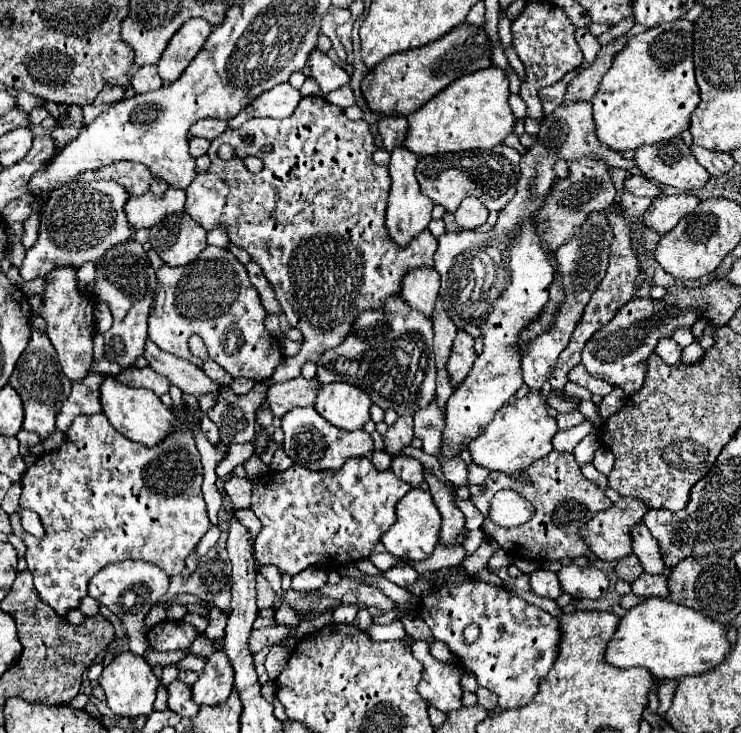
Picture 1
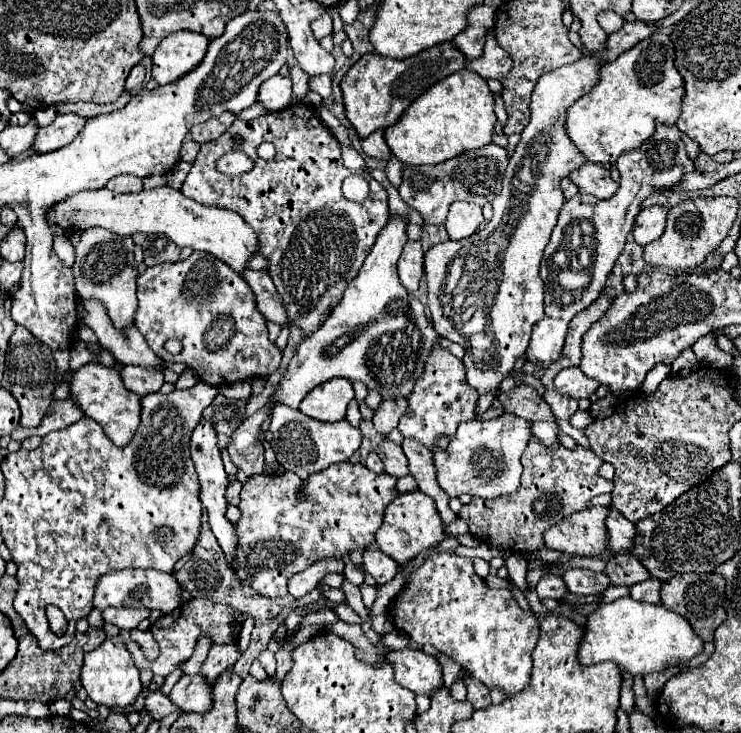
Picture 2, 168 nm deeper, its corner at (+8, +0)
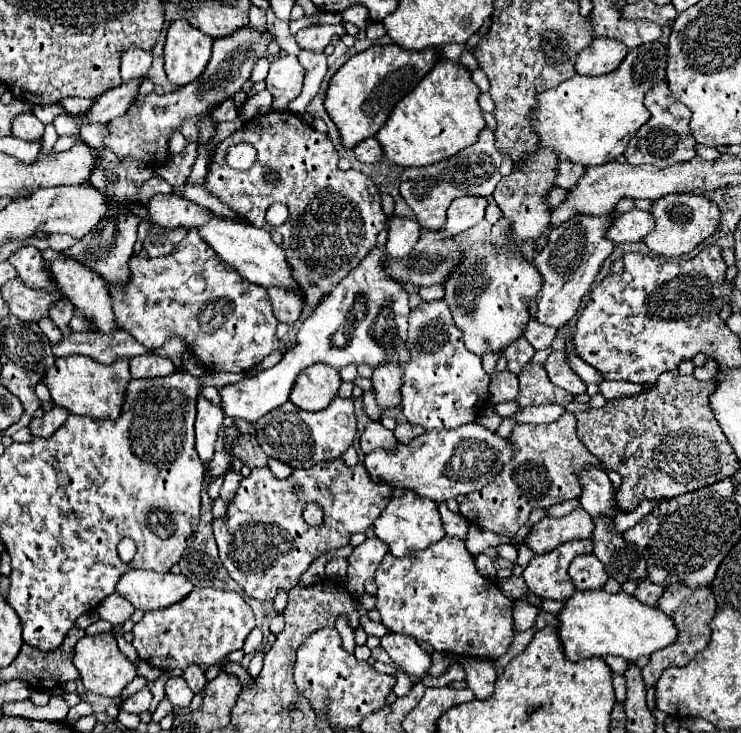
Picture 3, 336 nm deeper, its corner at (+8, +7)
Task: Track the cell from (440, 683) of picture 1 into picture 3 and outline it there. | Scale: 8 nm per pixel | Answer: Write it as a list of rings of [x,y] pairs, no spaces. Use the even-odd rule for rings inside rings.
[[[387,634],[381,638],[381,646],[387,650],[391,660],[403,668],[409,676],[425,678],[431,668],[431,654],[427,654],[411,636],[405,634]]]

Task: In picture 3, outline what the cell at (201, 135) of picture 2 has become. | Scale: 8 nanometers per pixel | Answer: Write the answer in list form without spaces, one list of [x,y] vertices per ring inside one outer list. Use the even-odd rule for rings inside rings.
[[[225,100],[221,106],[217,106],[211,112],[211,120],[215,120],[215,122],[229,122],[233,118],[237,118],[237,108],[235,108],[233,100]]]

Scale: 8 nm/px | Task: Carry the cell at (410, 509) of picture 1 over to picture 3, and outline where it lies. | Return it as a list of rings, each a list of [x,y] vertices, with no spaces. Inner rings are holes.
[[[405,492],[403,498],[393,498],[391,504],[387,504],[387,508],[375,520],[373,530],[375,530],[375,536],[389,546],[389,552],[393,556],[407,556],[409,552],[423,550],[445,536],[437,502],[423,500],[423,496],[415,496],[415,492]]]

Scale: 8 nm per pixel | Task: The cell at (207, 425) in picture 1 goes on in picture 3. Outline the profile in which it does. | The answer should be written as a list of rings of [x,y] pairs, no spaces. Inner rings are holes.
[[[203,396],[197,402],[197,420],[195,420],[195,448],[203,464],[207,466],[215,454],[215,440],[217,432],[223,426],[223,410]]]

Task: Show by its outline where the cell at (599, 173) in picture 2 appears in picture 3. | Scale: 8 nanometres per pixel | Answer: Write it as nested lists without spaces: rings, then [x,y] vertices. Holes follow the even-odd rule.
[[[561,160],[559,162],[559,174],[555,178],[555,186],[561,186],[565,190],[575,188],[575,180],[579,180],[579,176],[583,176],[583,164],[575,164],[571,160]]]

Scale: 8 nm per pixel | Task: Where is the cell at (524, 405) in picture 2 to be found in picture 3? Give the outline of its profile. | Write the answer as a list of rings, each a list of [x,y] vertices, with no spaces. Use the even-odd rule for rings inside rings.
[[[493,372],[491,376],[491,384],[489,384],[489,394],[491,394],[491,402],[499,404],[499,402],[517,402],[519,396],[519,384],[517,384],[517,376],[511,372]]]

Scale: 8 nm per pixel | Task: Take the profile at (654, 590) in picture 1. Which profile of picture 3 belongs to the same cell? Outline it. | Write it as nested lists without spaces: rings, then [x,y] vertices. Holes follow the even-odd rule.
[[[645,578],[645,580],[641,580],[639,584],[637,584],[637,590],[635,590],[635,598],[637,600],[643,600],[645,604],[649,604],[649,606],[657,606],[657,600],[659,600],[659,596],[663,594],[663,586],[657,586],[657,584],[653,584],[649,578]]]

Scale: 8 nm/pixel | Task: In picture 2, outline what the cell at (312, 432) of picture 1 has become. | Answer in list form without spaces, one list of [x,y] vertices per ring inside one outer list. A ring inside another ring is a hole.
[[[277,405],[273,409],[269,431],[273,433],[269,445],[275,451],[277,463],[287,471],[297,473],[301,479],[307,479],[311,473],[323,471],[329,465],[349,461],[349,457],[361,445],[361,431],[355,429],[347,419],[335,423],[323,423],[303,415],[299,409],[291,409],[283,405]]]

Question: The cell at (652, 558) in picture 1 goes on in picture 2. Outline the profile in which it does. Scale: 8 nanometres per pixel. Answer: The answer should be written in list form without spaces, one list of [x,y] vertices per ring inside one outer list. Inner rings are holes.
[[[609,507],[609,515],[605,519],[609,545],[613,547],[613,553],[631,549],[631,539],[635,537],[635,525],[631,525],[629,519],[625,519],[615,507]]]

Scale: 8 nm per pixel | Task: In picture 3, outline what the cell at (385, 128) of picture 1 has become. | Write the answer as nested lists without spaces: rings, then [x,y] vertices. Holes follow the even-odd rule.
[[[371,136],[355,146],[355,156],[357,156],[357,160],[367,162],[367,164],[379,162],[383,158],[383,146],[379,144],[379,140],[375,136]]]

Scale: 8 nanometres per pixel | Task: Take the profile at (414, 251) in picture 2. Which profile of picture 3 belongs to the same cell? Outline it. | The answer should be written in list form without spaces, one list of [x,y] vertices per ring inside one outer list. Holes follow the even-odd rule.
[[[393,216],[393,222],[389,226],[389,240],[385,244],[391,258],[403,258],[411,254],[411,248],[419,242],[421,228],[417,222]]]

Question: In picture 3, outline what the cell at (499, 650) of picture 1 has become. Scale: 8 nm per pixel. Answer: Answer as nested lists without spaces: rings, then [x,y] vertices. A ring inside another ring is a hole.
[[[445,536],[443,540],[431,544],[425,550],[411,552],[405,558],[395,558],[387,554],[383,564],[375,572],[377,582],[377,610],[383,618],[383,624],[391,632],[407,634],[417,640],[431,644],[437,652],[449,652],[459,656],[477,656],[485,660],[501,658],[513,644],[517,634],[513,624],[513,600],[509,600],[497,586],[483,578],[475,570],[473,556],[467,552],[465,544],[459,538]]]

